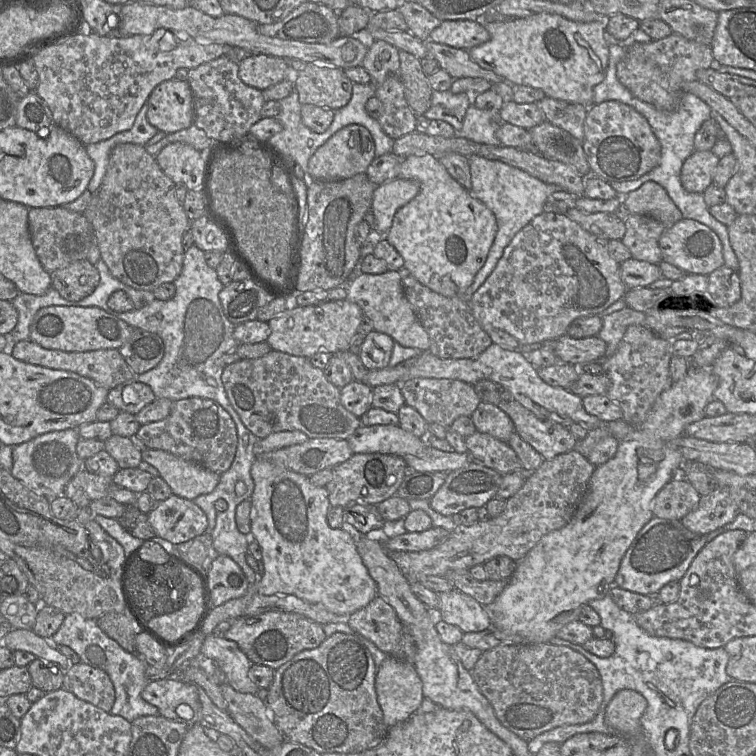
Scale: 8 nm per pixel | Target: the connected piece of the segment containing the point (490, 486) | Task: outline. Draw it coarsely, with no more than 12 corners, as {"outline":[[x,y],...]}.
{"outline":[[474,461],[429,499],[452,516],[496,496],[502,475]]}

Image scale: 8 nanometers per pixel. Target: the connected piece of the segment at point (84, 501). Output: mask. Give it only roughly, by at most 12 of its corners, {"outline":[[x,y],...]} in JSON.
{"outline":[[82,468],[63,494],[78,509],[107,497],[112,477]]}

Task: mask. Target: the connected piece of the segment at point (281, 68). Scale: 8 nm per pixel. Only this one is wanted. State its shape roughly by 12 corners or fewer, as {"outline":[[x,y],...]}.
{"outline":[[253,53],[238,63],[244,84],[263,91],[292,78],[284,58]]}

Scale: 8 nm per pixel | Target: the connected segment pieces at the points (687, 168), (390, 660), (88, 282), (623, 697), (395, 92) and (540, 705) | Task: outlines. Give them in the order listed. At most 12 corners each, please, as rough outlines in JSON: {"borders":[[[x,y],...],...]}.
{"borders":[[[694,151],[683,163],[681,184],[703,194],[713,184],[719,158]],[[389,655],[375,690],[388,728],[424,699],[413,663]],[[87,259],[51,273],[51,286],[70,301],[91,295],[99,282]],[[631,689],[618,691],[605,721],[622,736],[639,734],[647,701]],[[398,75],[375,85],[377,119],[394,140],[416,131]],[[500,644],[471,675],[526,741],[592,721],[597,668],[567,646]]]}

